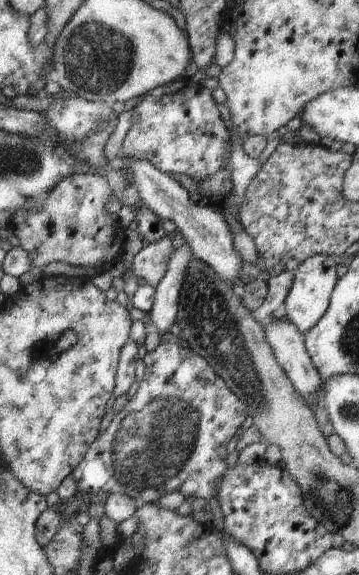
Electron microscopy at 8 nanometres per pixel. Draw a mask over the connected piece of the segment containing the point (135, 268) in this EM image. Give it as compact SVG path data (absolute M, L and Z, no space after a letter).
M170 236L144 245L132 260L132 274L141 282L155 287L164 278L167 260L172 253Z

